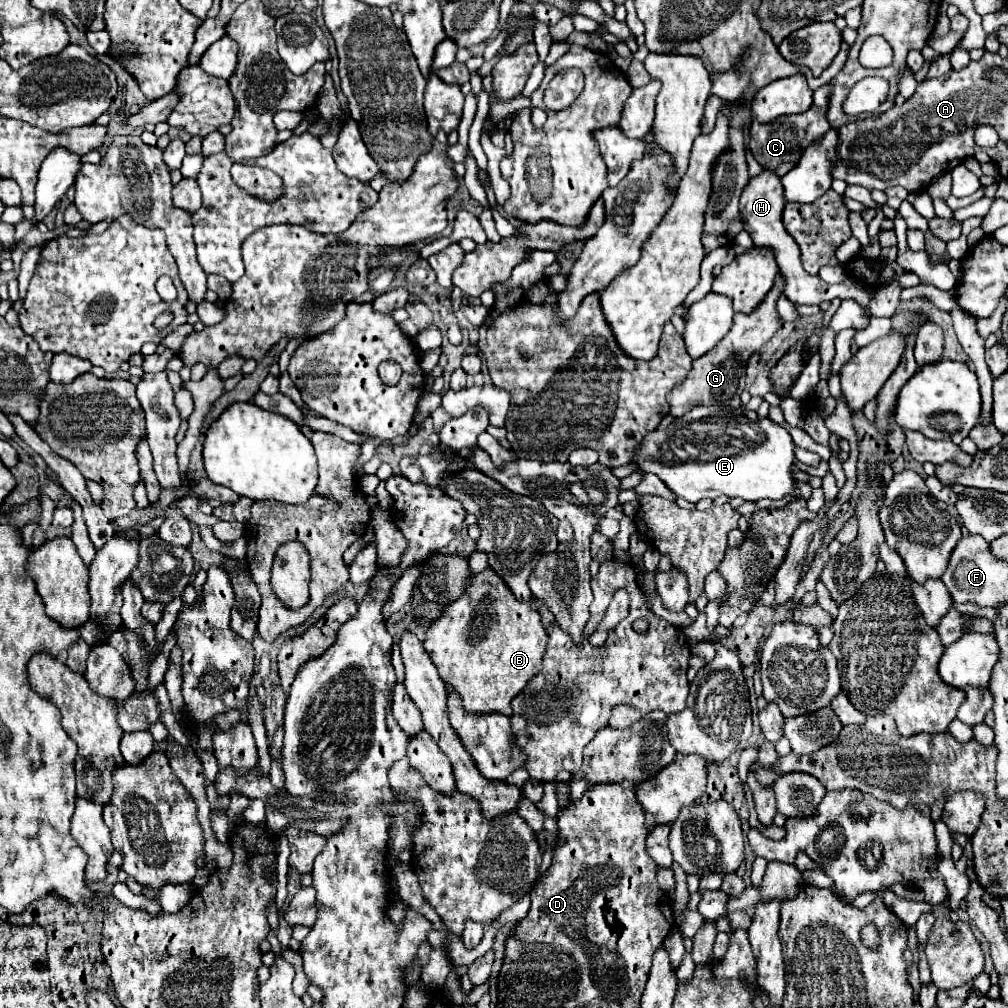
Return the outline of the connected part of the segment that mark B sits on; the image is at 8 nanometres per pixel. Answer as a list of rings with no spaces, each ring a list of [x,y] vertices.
[[[486,568],[484,572],[470,578],[466,594],[462,594],[456,602],[448,604],[444,614],[432,622],[426,632],[424,648],[430,654],[434,666],[438,668],[440,678],[462,696],[466,712],[502,712],[510,717],[510,700],[542,670],[546,642],[548,634],[542,626],[542,616],[534,606],[534,598],[530,598],[528,602],[516,600],[512,590],[508,590],[508,584],[496,572],[492,572],[492,568]]]

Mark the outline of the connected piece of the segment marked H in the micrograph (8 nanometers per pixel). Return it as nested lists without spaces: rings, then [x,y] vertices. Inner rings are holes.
[[[762,170],[758,176],[750,178],[748,186],[744,188],[742,196],[740,196],[740,218],[744,222],[744,230],[752,236],[756,246],[768,246],[774,250],[776,254],[776,262],[778,268],[782,272],[782,276],[786,278],[786,286],[784,286],[784,294],[786,298],[794,304],[794,306],[802,306],[802,304],[822,304],[822,302],[830,302],[834,298],[852,298],[856,300],[860,306],[866,306],[872,298],[872,290],[856,280],[856,278],[848,278],[840,284],[828,286],[824,280],[820,280],[818,276],[810,276],[800,262],[800,250],[798,244],[790,238],[790,234],[786,232],[786,228],[782,226],[782,210],[784,210],[784,188],[780,182],[778,174],[772,174],[772,170]]]

